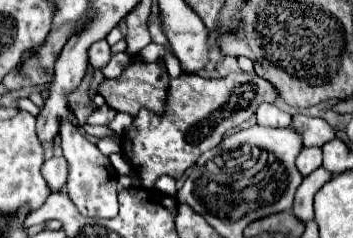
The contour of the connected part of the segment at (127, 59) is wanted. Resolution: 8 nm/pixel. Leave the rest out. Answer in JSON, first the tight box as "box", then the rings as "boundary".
{"box":[103,53,131,79],"boundary":[[[113,53],[111,61],[103,67],[103,75],[107,79],[115,79],[129,67],[129,63],[131,63],[131,55],[129,53]]]}

